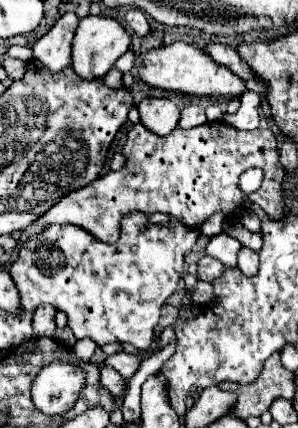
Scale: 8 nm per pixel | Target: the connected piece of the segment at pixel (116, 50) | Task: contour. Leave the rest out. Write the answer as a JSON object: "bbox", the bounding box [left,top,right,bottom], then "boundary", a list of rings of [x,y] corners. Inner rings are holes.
{"bbox":[72,16,130,80],"boundary":[[[86,16],[80,20],[78,30],[72,40],[72,70],[82,76],[82,80],[104,78],[114,62],[128,50],[130,36],[122,24],[108,16]]]}

